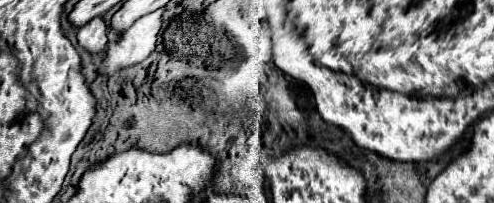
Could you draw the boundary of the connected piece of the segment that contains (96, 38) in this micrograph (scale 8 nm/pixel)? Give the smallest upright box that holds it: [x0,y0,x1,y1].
[77,17,107,55]

